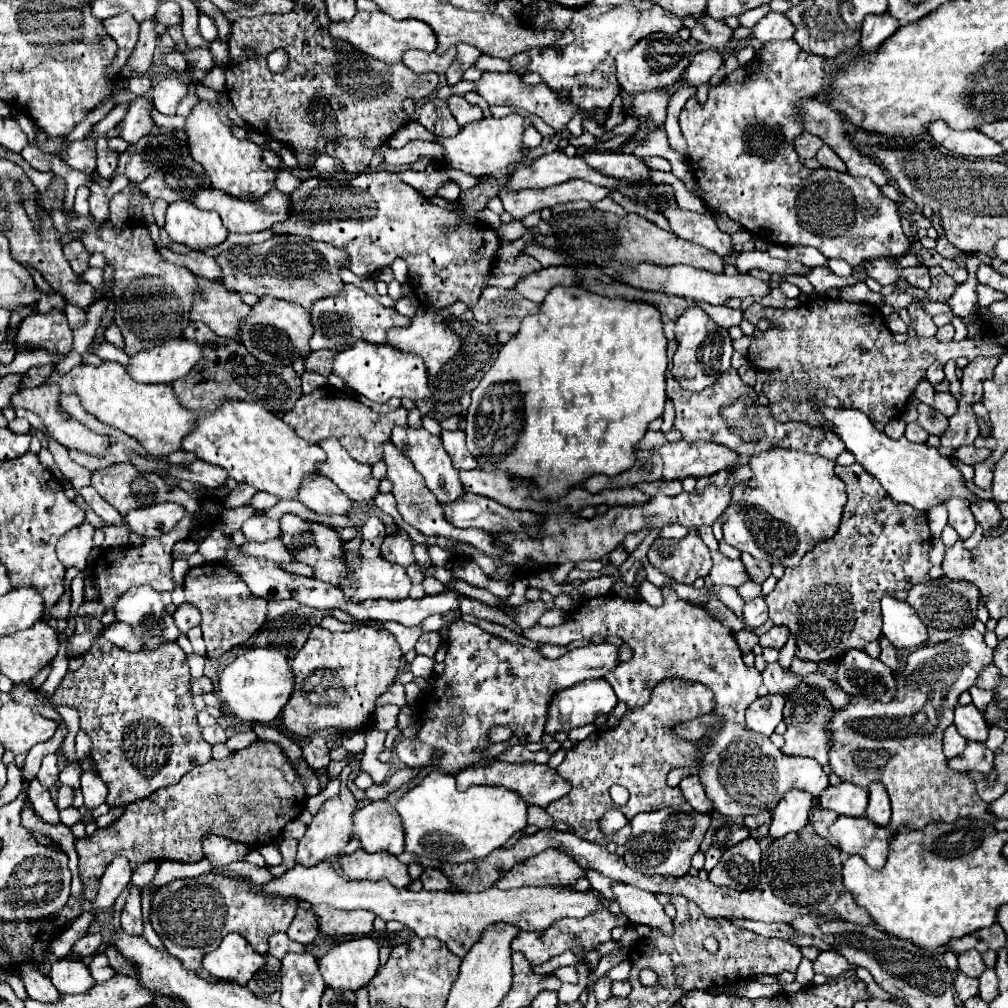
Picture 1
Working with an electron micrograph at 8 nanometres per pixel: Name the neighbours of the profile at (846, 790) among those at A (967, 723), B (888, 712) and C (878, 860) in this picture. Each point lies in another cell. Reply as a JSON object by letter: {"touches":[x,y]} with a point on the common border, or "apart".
{"A":"apart","B":{"touches":[855,784]},"C":{"touches":[850,816]}}

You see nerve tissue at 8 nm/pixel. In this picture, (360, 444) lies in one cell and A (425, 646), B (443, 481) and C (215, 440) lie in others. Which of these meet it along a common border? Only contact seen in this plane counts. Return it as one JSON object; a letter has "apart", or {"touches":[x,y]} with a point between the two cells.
{"A":"apart","B":{"touches":[392,428]},"C":{"touches":[297,433]}}

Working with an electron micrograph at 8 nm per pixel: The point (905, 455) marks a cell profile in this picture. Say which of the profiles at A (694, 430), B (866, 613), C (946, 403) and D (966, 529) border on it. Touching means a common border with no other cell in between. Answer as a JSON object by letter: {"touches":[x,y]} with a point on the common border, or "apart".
{"A":{"touches":[837,437]},"B":{"touches":[885,488]},"C":"apart","D":{"touches":[956,497]}}

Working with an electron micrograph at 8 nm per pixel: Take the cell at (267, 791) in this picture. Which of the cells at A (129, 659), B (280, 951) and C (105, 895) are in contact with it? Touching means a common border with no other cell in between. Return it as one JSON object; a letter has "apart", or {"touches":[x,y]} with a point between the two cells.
{"A":{"touches":[170,785]},"B":"apart","C":{"touches":[104,871]}}

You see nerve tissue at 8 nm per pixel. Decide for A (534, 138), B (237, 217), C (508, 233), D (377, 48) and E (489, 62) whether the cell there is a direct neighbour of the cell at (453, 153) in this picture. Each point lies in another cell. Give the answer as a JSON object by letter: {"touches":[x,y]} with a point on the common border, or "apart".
{"A":{"touches":[523,141]},"B":"apart","C":"apart","D":"apart","E":"apart"}

